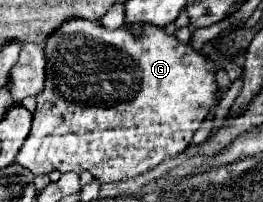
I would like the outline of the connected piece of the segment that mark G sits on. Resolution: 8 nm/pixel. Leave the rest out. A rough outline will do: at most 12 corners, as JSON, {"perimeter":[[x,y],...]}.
{"perimeter":[[72,17],[16,163],[136,177],[190,145],[214,67]]}

